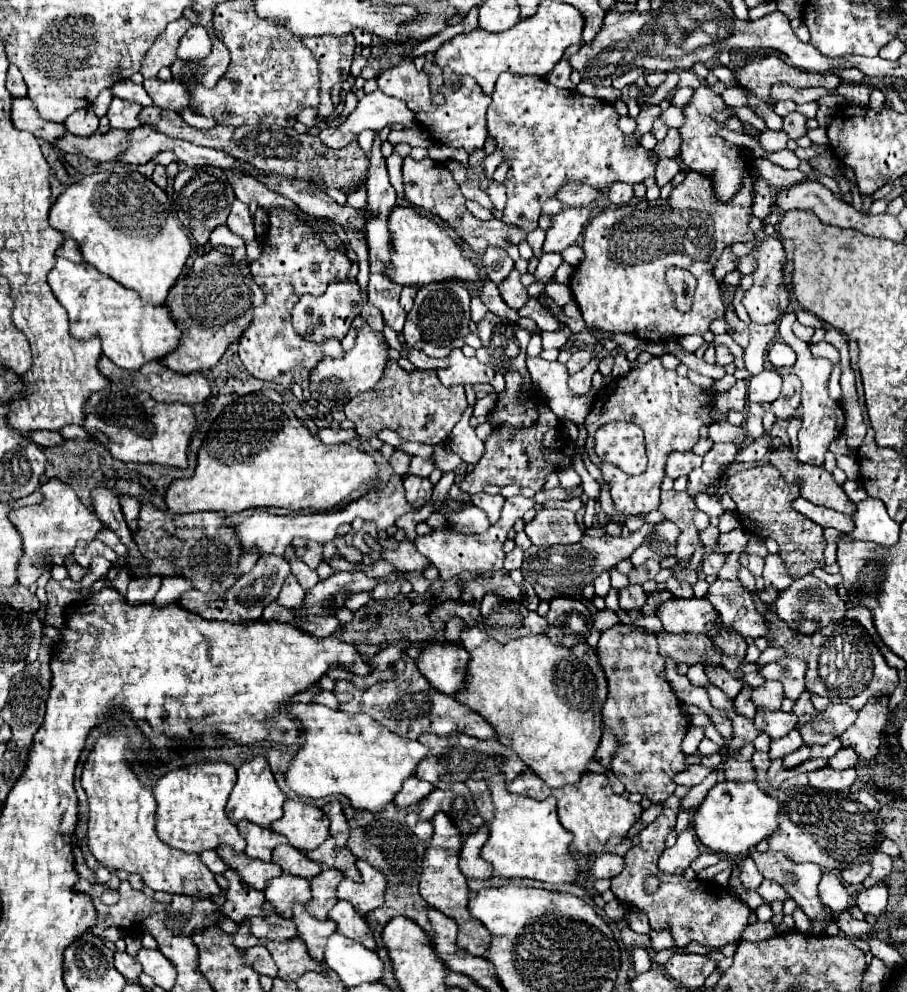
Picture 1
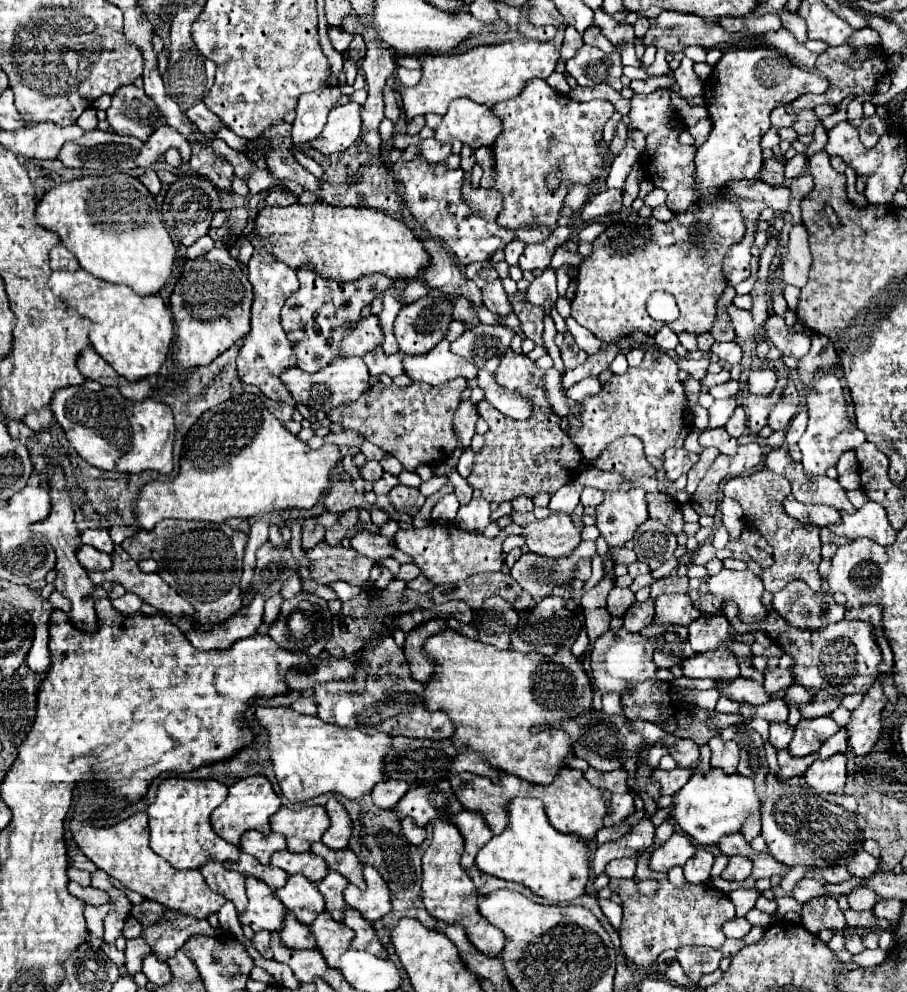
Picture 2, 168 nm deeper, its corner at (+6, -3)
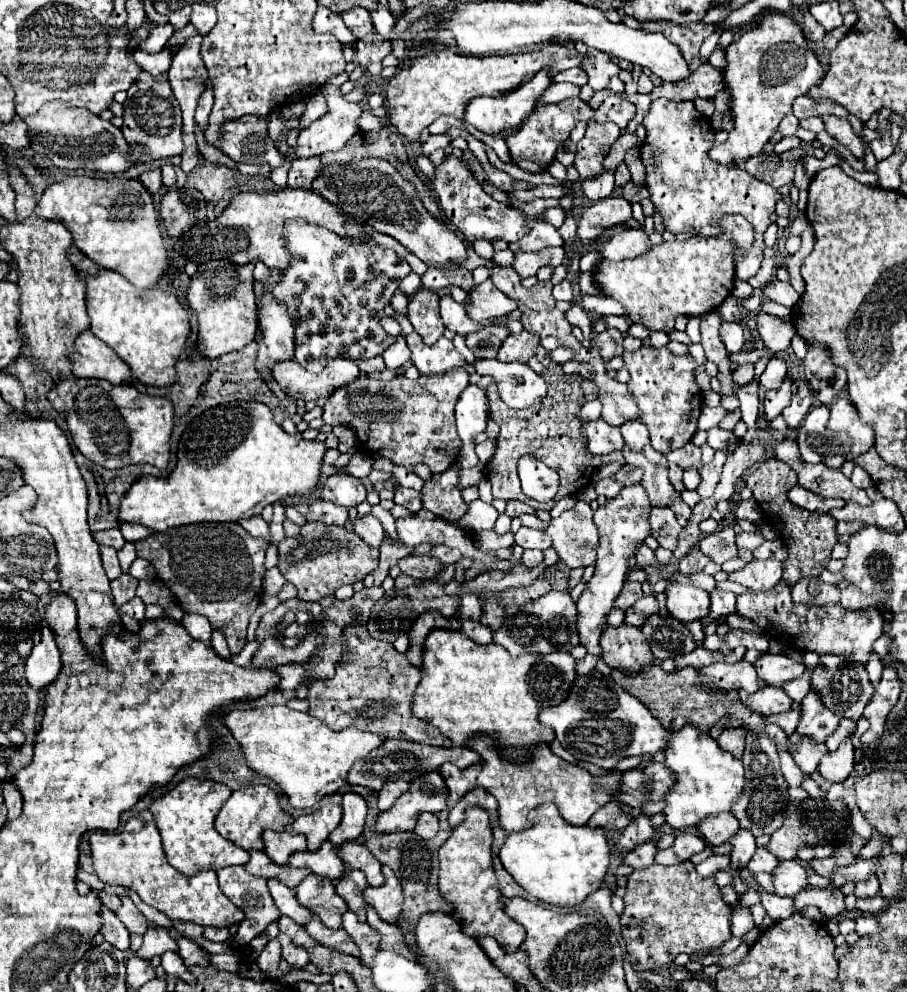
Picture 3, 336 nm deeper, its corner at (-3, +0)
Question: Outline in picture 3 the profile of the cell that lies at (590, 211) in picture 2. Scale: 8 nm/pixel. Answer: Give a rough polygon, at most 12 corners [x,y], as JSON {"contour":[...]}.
{"contour":[[622,195],[596,201],[578,221],[582,245],[632,219]]}

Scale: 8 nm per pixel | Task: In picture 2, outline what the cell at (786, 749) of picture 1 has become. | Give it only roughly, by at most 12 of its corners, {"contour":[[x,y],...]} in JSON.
{"contour":[[771,724],[769,742],[785,750],[793,738],[789,724]]}

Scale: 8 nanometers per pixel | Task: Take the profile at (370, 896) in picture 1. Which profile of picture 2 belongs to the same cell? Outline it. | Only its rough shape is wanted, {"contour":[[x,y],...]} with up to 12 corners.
{"contour":[[373,866],[367,888],[349,884],[345,904],[375,922],[391,910],[389,888]]}

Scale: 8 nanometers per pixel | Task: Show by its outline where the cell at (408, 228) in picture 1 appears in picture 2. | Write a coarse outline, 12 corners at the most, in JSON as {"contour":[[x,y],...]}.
{"contour":[[265,206],[255,248],[291,268],[413,280],[423,240],[375,208]]}

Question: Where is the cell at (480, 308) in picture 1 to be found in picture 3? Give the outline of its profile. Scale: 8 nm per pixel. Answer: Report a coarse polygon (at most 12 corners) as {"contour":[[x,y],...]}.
{"contour":[[450,295],[440,299],[440,317],[446,329],[468,335],[482,329]]}

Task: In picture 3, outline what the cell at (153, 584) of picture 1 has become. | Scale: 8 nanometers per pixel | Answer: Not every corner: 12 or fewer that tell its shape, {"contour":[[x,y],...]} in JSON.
{"contour":[[140,597],[124,603],[122,613],[142,621],[146,605]]}

